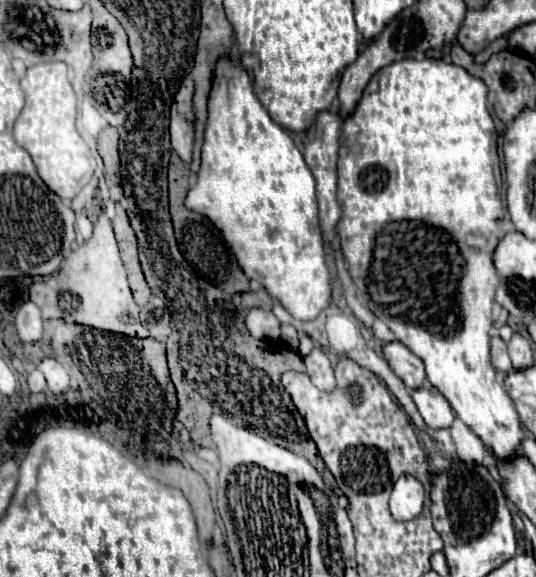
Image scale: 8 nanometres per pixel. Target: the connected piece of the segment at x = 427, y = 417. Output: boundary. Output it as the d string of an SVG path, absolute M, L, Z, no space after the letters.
M426 384L424 388L418 388L416 392L412 392L412 400L418 408L418 412L422 414L424 422L438 430L438 428L450 428L454 422L454 412L448 404L448 400L430 384Z

